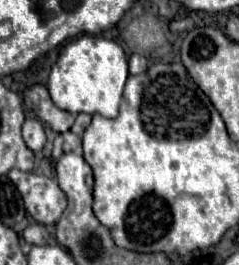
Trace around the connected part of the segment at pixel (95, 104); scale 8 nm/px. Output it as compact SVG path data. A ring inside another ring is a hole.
M81 35L79 39L73 39L63 47L59 61L51 69L47 89L55 105L63 111L69 111L73 115L99 113L103 117L117 117L125 81L127 57L121 45L105 37Z

